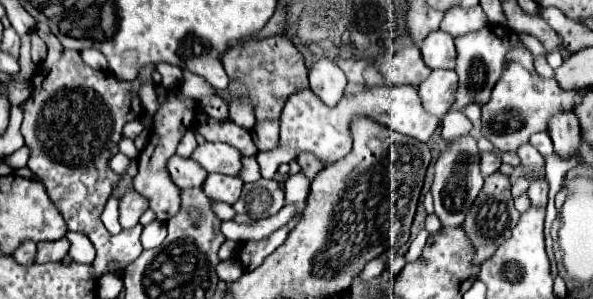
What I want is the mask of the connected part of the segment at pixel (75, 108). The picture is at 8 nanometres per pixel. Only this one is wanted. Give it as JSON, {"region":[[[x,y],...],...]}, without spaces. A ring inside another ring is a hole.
{"region":[[[44,23],[36,25],[36,33],[48,45],[48,57],[38,65],[32,79],[32,95],[24,103],[24,141],[30,147],[28,167],[42,177],[68,229],[92,239],[96,247],[94,271],[100,277],[110,261],[118,261],[124,269],[142,253],[140,223],[124,229],[120,235],[110,235],[100,221],[102,207],[120,179],[120,175],[108,169],[108,159],[118,153],[124,123],[140,117],[138,87],[118,81],[110,71],[98,71],[86,65],[78,51],[60,45]]]}

